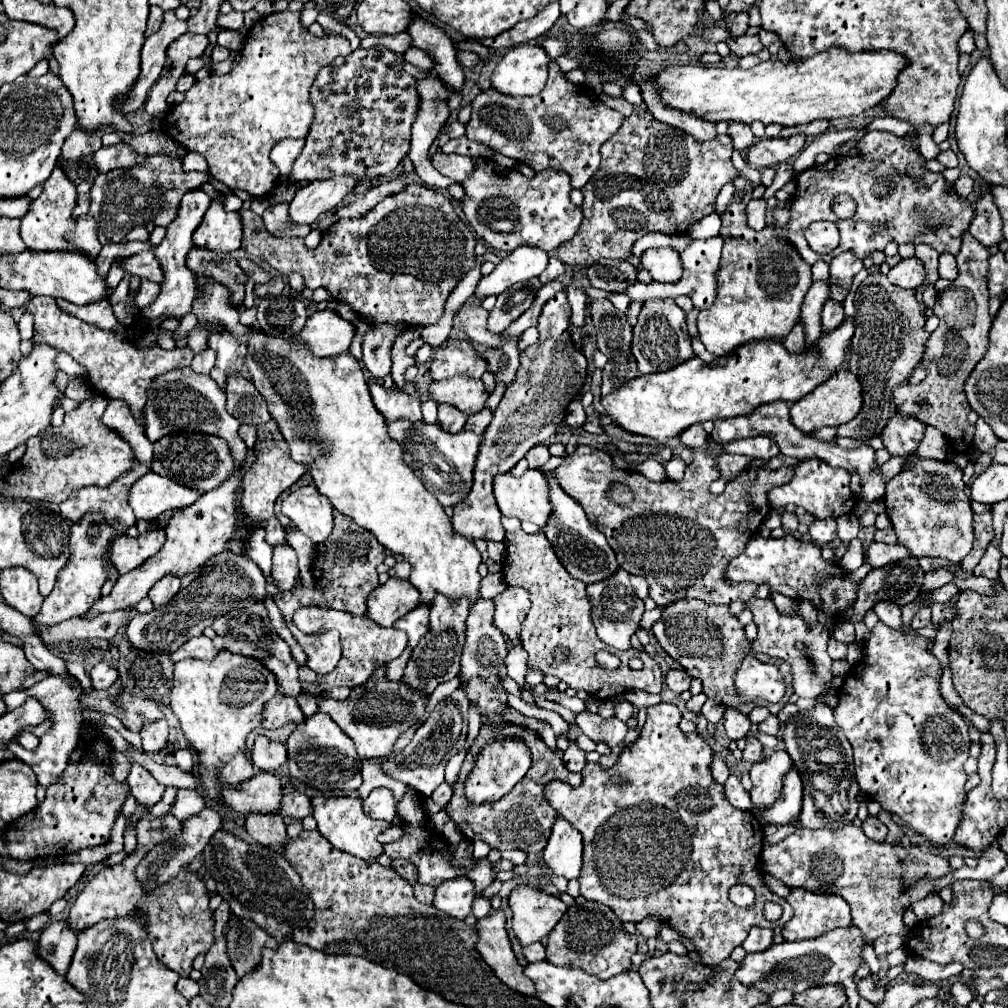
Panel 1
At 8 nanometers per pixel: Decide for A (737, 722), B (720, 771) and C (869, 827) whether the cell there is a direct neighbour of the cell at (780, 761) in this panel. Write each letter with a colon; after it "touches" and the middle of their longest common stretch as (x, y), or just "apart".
A: apart
B: apart
C: apart

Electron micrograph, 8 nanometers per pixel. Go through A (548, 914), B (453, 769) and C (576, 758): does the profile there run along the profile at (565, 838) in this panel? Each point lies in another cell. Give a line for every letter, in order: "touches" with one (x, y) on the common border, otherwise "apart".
A: apart
B: apart
C: apart

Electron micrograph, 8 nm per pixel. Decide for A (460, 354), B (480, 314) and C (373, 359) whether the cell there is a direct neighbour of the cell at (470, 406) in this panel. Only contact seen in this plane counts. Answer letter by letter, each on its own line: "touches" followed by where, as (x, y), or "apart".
A: touches (457, 375)
B: apart
C: apart

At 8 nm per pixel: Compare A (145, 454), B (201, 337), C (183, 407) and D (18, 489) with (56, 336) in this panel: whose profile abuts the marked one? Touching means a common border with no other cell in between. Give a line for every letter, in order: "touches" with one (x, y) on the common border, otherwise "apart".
A: touches (129, 410)
B: touches (190, 348)
C: touches (151, 386)
D: touches (101, 395)

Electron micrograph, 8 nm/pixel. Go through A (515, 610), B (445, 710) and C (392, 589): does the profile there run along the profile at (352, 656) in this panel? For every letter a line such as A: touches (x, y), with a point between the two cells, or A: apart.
A: apart
B: apart
C: touches (377, 623)

